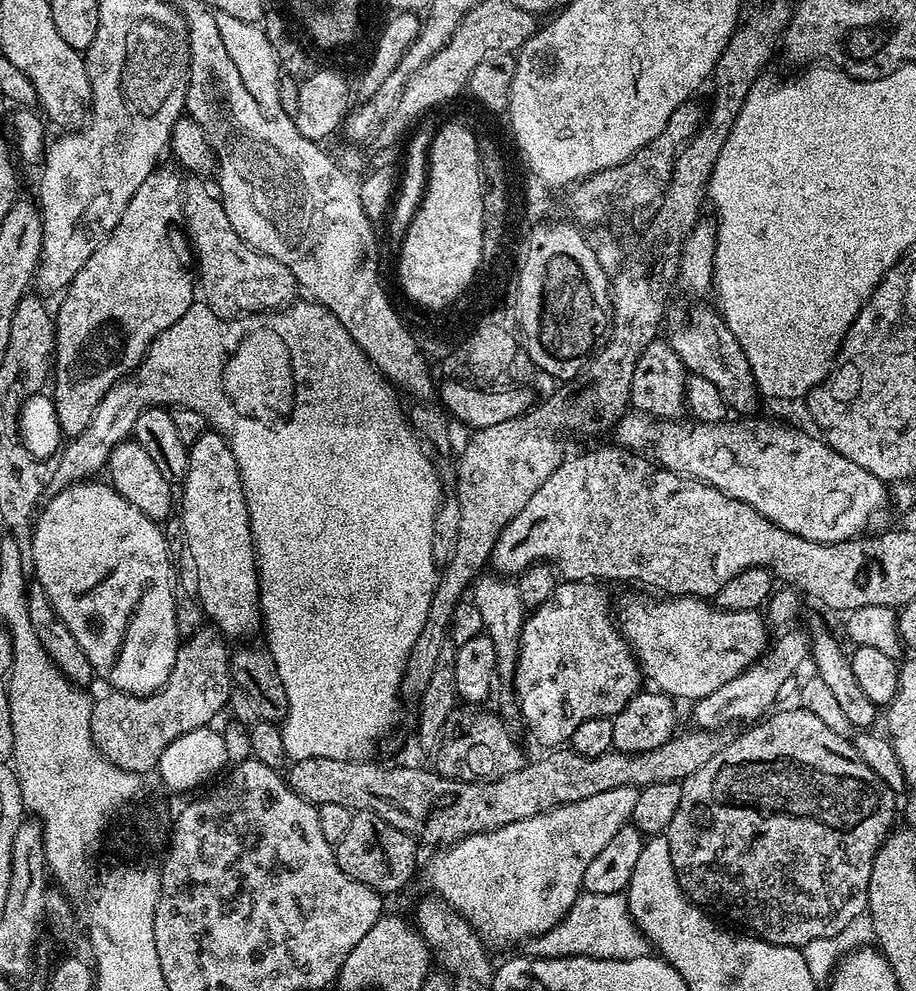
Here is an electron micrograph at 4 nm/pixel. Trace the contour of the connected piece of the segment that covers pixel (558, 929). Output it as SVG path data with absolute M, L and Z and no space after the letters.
M584 892L557 924L550 930L523 941L522 948L527 955L541 960L563 956L593 956L599 960L625 960L649 955L650 940L628 909L627 895L596 896L592 892Z

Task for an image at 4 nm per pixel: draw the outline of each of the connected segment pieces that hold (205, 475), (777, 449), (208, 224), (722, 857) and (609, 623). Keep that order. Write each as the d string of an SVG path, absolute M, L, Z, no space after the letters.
M206 430L189 447L188 473L183 478L182 487L184 497L181 500L179 497L178 500L178 519L184 525L183 543L188 546L188 556L196 567L195 595L203 615L211 621L221 637L229 641L240 640L243 636L250 635L255 628L257 631L262 624L260 573L256 562L256 547L252 541L248 507L240 481L240 467L234 462L234 454L221 433Z
M625 415L615 425L616 436L620 439L617 440L619 447L639 452L660 467L679 472L681 476L703 480L705 484L722 490L722 494L746 502L778 527L819 544L833 544L859 537L867 529L864 527L875 518L876 512L882 511L884 503L890 500L890 492L884 489L887 488L885 481L870 474L870 470L862 470L862 466L850 462L850 458L842 458L842 454L835 452L811 431L803 432L788 424L684 424L673 420L653 420L651 416L631 415Z
M187 193L182 216L200 262L198 284L202 286L203 301L216 316L229 319L243 312L261 311L263 307L276 310L297 299L296 292L299 293L300 287L294 274L282 262L249 247L230 226L223 201L213 193Z
M801 706L788 708L785 712L775 712L745 727L748 729L741 736L729 739L724 747L718 750L718 754L714 754L714 758L710 758L710 762L702 766L702 770L694 770L694 774L682 781L682 802L678 802L674 818L670 818L666 835L670 842L670 862L674 862L678 882L684 887L684 893L692 903L713 913L721 912L726 919L741 924L744 927L741 929L755 936L757 940L802 950L818 938L837 936L839 932L846 930L846 926L850 926L850 922L868 912L870 874L878 850L884 845L889 832L893 831L892 819L895 818L896 812L898 816L897 793L869 764L857 756L848 736L839 736L828 729L818 715Z
M569 580L567 582L557 583L556 589L550 594L550 598L546 598L546 602L542 602L542 606L531 609L530 615L524 621L524 629L520 631L520 663L517 667L514 677L514 695L516 703L520 706L520 716L522 720L528 723L528 728L532 731L532 736L540 744L552 744L548 746L564 746L571 741L574 730L582 722L586 722L590 718L609 718L617 716L619 712L626 706L636 693L641 691L642 673L639 663L628 643L624 639L621 629L612 621L612 612L608 609L608 592L607 587L601 586L599 583L591 580Z

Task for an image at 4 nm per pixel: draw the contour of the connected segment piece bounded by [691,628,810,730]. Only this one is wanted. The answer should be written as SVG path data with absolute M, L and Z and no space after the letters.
M792 628L783 631L780 638L771 645L772 652L772 668L765 668L762 662L757 662L744 672L738 678L734 678L730 682L726 682L726 686L714 690L714 694L706 694L706 698L695 701L691 705L692 716L696 719L695 727L700 730L724 730L727 724L736 724L739 720L748 720L744 722L756 722L761 719L773 707L772 703L780 700L779 692L784 682L793 679L797 674L798 668L807 663L810 654L805 652L804 648L796 648L796 636L792 636Z

